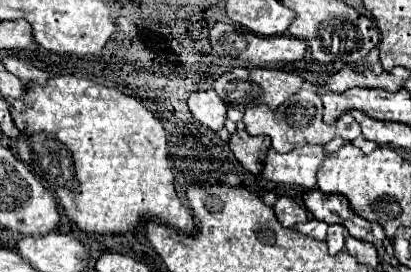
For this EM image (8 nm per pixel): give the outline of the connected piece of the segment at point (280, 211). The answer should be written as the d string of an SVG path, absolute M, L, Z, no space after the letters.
M279 197L273 205L273 211L283 227L293 227L295 223L307 221L307 211L299 207L291 197Z

